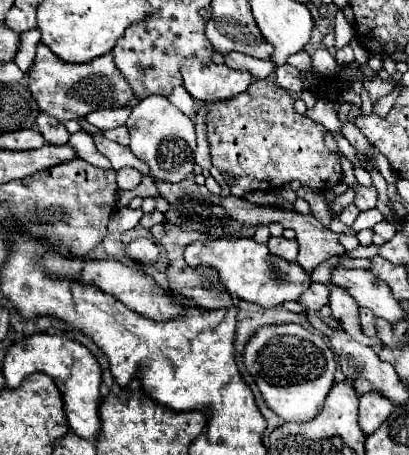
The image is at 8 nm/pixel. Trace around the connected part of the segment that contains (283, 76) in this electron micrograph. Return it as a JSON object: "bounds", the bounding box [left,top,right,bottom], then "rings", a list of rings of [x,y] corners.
{"bounds":[275,63,305,93],"rings":[[[289,63],[285,65],[275,65],[275,83],[283,87],[287,93],[301,93],[305,91],[305,81],[301,77],[301,71],[291,67]]]}

